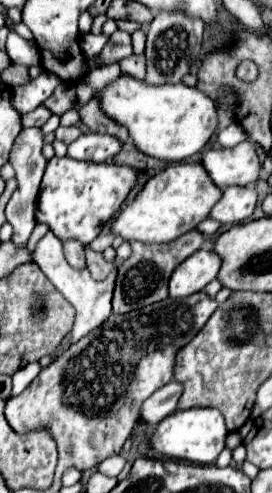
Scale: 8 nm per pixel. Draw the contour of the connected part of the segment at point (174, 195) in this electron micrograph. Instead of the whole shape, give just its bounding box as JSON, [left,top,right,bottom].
[110,163,222,243]

